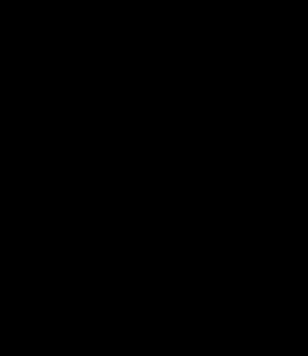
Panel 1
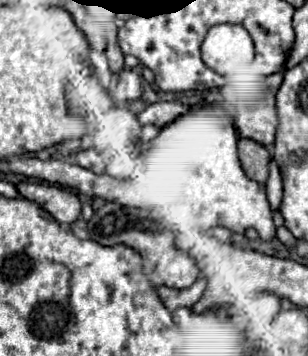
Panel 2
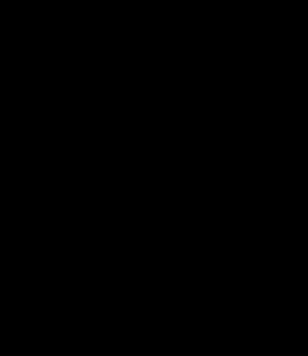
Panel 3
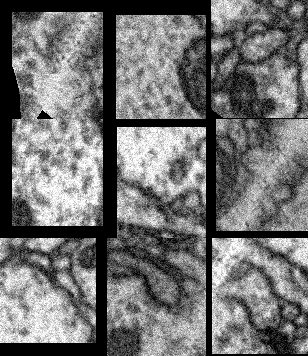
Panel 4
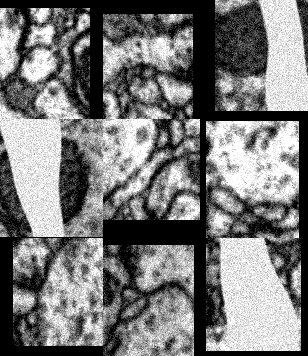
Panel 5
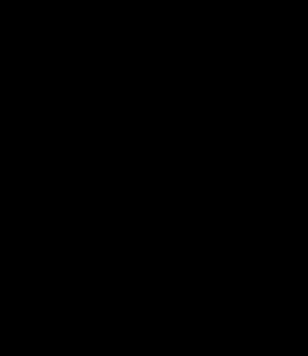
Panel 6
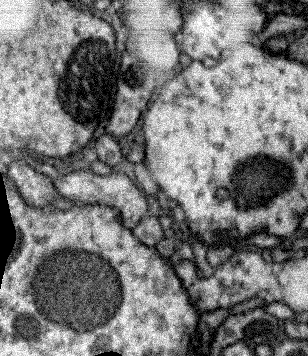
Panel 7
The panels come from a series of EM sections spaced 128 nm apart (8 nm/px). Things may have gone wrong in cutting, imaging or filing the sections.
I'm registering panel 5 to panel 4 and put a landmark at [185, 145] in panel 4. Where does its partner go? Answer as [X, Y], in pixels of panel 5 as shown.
[240, 160]

